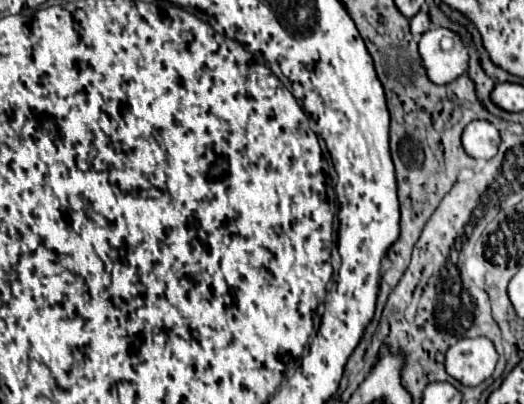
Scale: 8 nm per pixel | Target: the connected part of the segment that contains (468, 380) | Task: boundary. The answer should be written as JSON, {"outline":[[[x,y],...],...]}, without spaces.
{"outline":[[[485,336],[465,338],[453,344],[445,356],[447,372],[465,386],[477,386],[487,380],[497,364],[497,350]]]}

